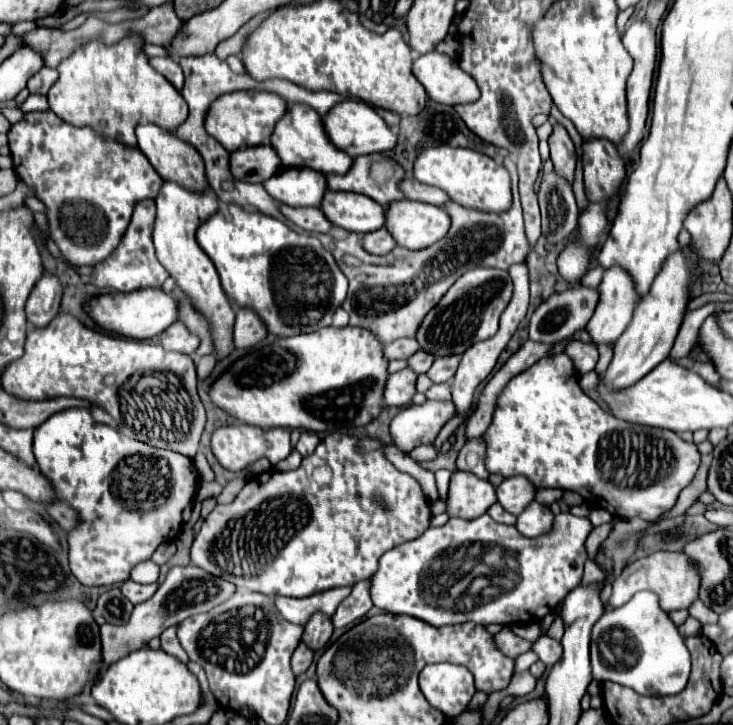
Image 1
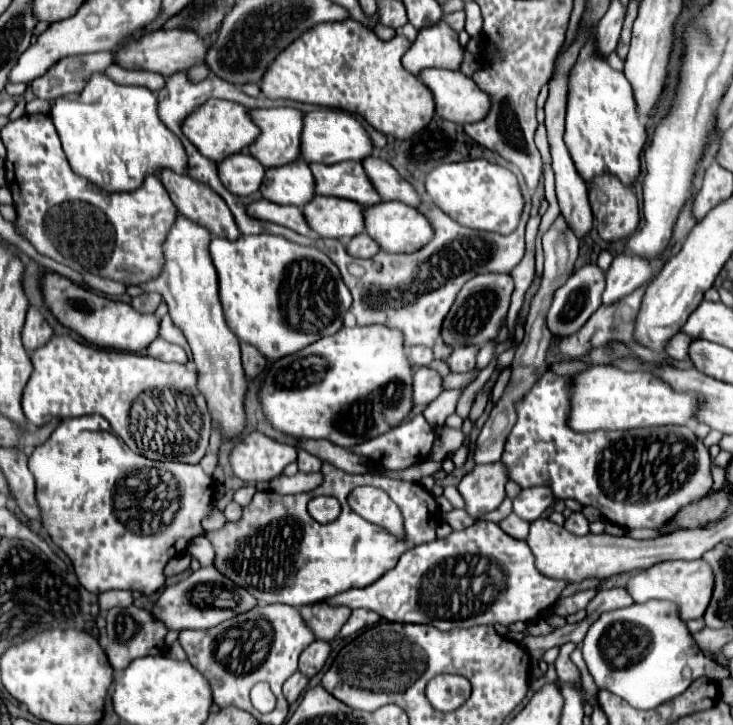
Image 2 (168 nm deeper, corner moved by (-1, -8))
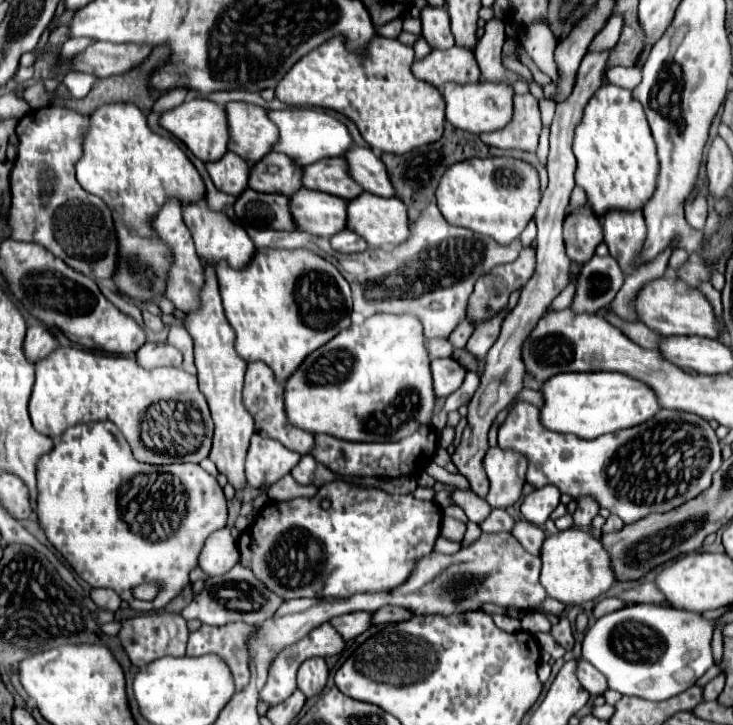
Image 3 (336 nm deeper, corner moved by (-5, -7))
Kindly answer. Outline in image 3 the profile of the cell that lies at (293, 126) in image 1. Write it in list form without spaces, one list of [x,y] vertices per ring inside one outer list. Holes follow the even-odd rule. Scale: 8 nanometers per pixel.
[[[226,103],[228,121],[228,151],[246,157],[246,161],[260,161],[278,141],[276,125],[266,117],[266,109],[252,103]]]

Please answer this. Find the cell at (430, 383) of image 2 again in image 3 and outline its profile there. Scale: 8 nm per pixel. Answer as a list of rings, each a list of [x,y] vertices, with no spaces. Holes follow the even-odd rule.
[[[432,359],[432,377],[436,397],[448,397],[464,381],[466,369],[456,359]]]

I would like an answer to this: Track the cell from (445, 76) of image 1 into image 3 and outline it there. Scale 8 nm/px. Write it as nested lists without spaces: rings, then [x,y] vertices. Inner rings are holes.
[[[480,81],[480,83],[470,83],[470,85],[456,85],[456,83],[448,83],[442,91],[444,101],[446,101],[446,119],[458,127],[464,129],[468,133],[480,135],[480,133],[492,133],[492,131],[500,131],[502,127],[506,127],[512,119],[512,111],[514,111],[514,89],[506,83],[488,83],[488,81]]]

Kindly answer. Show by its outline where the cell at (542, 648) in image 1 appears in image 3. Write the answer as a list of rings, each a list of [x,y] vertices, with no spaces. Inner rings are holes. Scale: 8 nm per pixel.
[[[580,661],[578,663],[578,671],[576,671],[576,675],[578,675],[578,681],[582,683],[582,687],[590,693],[590,695],[602,695],[602,693],[606,693],[608,691],[608,681],[606,681],[606,677],[592,665],[592,663],[588,663],[588,661]]]

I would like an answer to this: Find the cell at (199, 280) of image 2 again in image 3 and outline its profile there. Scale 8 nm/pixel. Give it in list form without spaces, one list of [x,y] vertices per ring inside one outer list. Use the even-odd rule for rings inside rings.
[[[204,265],[206,283],[200,291],[202,307],[198,311],[188,313],[186,317],[186,329],[190,331],[194,339],[194,355],[196,355],[196,367],[198,367],[198,383],[200,391],[204,393],[212,419],[214,419],[214,441],[210,449],[210,459],[216,465],[218,473],[226,475],[228,483],[240,491],[246,485],[244,477],[244,457],[250,445],[250,437],[254,433],[254,419],[250,413],[246,413],[242,405],[242,385],[244,385],[244,371],[246,361],[236,353],[234,349],[234,329],[230,327],[228,319],[224,317],[224,309],[220,303],[220,291],[214,267]]]

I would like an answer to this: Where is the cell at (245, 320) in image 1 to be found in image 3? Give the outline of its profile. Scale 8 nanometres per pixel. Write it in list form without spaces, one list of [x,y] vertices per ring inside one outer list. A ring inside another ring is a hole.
[[[256,361],[256,363],[248,363],[248,371],[246,371],[246,381],[244,381],[244,395],[242,395],[242,403],[246,407],[246,411],[252,415],[254,425],[256,425],[256,433],[260,433],[262,437],[270,437],[280,441],[282,445],[286,445],[288,449],[306,455],[312,447],[314,447],[314,435],[308,431],[302,431],[298,427],[294,427],[288,417],[286,417],[286,409],[284,409],[284,387],[280,383],[276,383],[272,369],[266,367],[266,363]]]

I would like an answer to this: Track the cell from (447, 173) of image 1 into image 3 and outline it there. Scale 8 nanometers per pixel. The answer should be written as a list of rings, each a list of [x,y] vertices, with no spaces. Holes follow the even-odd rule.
[[[486,157],[454,163],[436,189],[438,209],[450,225],[492,237],[500,245],[512,243],[534,217],[540,205],[540,177],[536,167],[514,157]]]

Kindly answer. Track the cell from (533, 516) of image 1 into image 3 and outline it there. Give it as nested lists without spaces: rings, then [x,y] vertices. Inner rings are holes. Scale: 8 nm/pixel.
[[[566,529],[558,535],[546,537],[542,545],[542,575],[540,583],[546,593],[566,605],[582,605],[606,593],[614,583],[614,573],[610,569],[610,555],[602,547],[600,539],[580,531]]]

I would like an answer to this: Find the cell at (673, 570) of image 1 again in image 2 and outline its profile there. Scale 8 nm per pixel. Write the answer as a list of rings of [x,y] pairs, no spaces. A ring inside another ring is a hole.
[[[674,560],[674,562],[660,562],[646,570],[638,570],[634,576],[630,576],[626,590],[634,602],[646,602],[646,600],[674,602],[678,606],[678,616],[684,622],[688,622],[692,618],[702,618],[702,614],[710,602],[710,594],[714,588],[712,584],[714,584],[714,580],[710,574],[710,566],[706,566],[706,562]]]

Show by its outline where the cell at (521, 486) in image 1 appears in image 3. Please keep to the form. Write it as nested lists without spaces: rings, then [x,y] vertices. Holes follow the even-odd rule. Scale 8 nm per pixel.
[[[546,485],[546,487],[532,491],[528,497],[524,497],[520,509],[522,509],[522,515],[528,523],[542,525],[550,517],[550,513],[556,509],[558,503],[560,503],[558,487]]]

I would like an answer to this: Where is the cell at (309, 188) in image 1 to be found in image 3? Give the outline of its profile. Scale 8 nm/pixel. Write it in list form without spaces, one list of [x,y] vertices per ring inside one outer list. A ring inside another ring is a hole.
[[[270,153],[252,165],[248,187],[260,193],[282,193],[290,197],[290,193],[302,187],[300,179],[302,167],[294,165],[294,161],[282,153]]]

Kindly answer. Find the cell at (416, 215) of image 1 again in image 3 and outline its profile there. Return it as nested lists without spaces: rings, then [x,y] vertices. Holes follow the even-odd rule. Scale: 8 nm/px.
[[[364,191],[346,203],[346,215],[348,215],[348,229],[360,235],[370,247],[390,247],[390,245],[394,247],[404,243],[410,235],[410,219],[404,203],[398,201],[398,197],[386,199]]]

